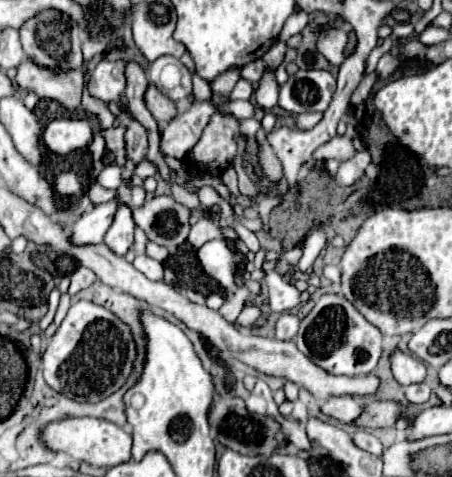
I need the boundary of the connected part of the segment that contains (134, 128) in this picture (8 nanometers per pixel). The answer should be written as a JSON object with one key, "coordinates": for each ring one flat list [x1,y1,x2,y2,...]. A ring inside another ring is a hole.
{"coordinates":[[120,109,118,115,120,123,126,127,126,141,128,141,128,163,122,169,122,181,126,183,132,177,132,169,136,161,144,159,148,153,148,133,146,129,124,109]]}

